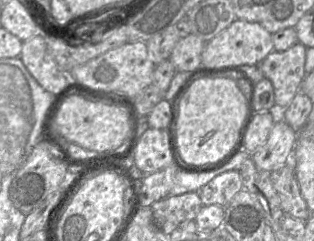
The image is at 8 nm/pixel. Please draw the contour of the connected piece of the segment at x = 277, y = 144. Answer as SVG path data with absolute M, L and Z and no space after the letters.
M278 120L266 142L250 153L256 166L266 172L273 172L289 163L296 145L297 133L284 120Z

